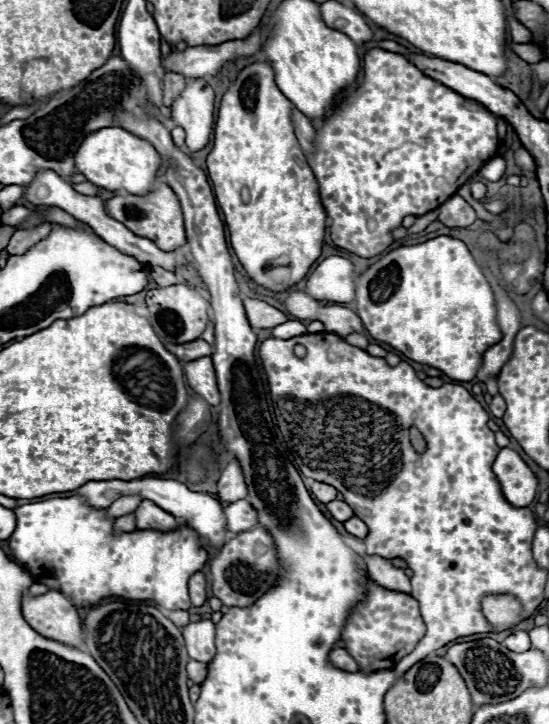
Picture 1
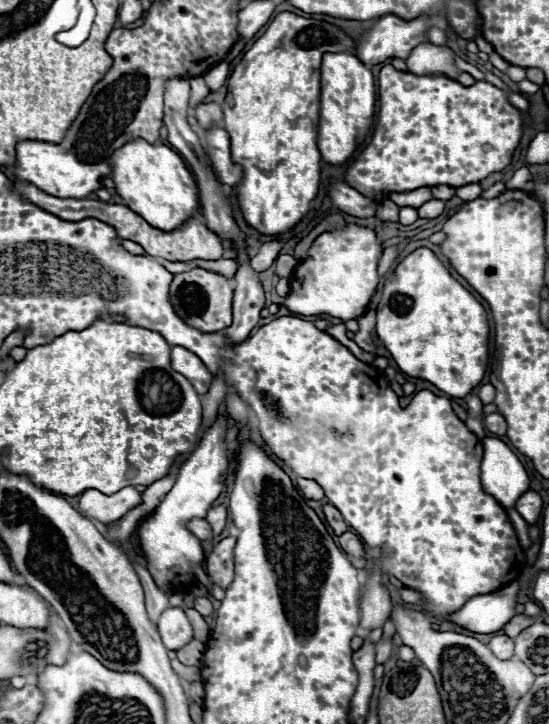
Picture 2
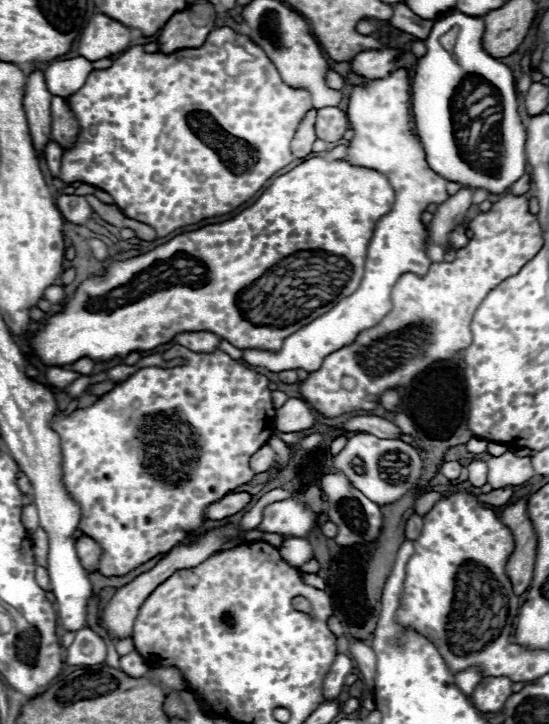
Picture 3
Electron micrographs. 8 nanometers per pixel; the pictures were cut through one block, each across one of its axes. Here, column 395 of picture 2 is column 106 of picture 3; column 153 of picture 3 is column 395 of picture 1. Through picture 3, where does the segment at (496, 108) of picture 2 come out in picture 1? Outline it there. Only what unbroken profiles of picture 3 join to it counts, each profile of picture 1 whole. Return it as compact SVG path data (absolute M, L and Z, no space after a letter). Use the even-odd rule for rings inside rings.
M374 48L374 50L368 50L366 56L364 56L364 80L362 80L362 84L358 86L358 90L354 90L350 96L346 96L336 106L336 110L326 118L322 130L316 134L316 152L308 158L308 162L310 162L310 168L312 168L314 176L320 184L322 204L324 204L324 208L326 208L330 220L332 220L330 236L332 236L334 244L340 246L340 248L346 248L348 252L354 252L362 258L372 258L372 256L378 256L380 252L384 252L392 244L392 230L402 224L404 216L408 216L408 214L422 216L422 214L434 210L434 208L442 206L450 196L454 196L458 192L458 188L462 184L466 184L488 162L488 158L492 158L496 154L496 150L498 150L496 116L490 110L486 110L476 100L464 98L464 96L456 94L454 90L450 90L448 86L428 78L414 64L410 64L404 56L388 52L388 50Z

